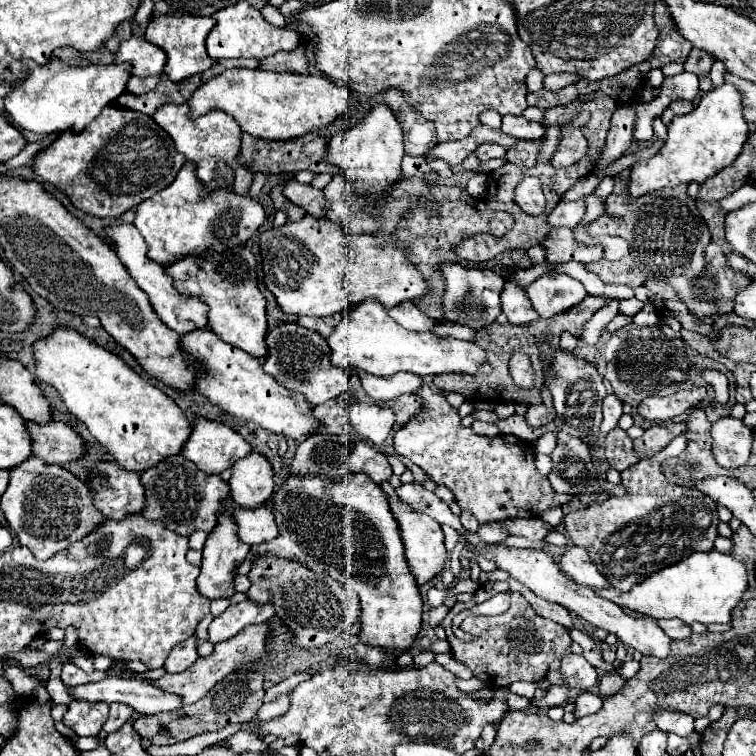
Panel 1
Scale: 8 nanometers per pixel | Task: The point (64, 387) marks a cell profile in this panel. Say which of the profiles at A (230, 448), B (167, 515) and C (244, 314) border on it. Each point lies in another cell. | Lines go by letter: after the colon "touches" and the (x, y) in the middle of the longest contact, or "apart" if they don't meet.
A: touches (188, 438)
B: touches (160, 462)
C: apart

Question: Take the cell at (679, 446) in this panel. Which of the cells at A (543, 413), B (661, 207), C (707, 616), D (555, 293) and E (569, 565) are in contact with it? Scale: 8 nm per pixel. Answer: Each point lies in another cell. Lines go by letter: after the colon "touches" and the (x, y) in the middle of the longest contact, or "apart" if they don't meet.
A: apart
B: apart
C: touches (659, 570)
D: apart
E: touches (592, 562)

